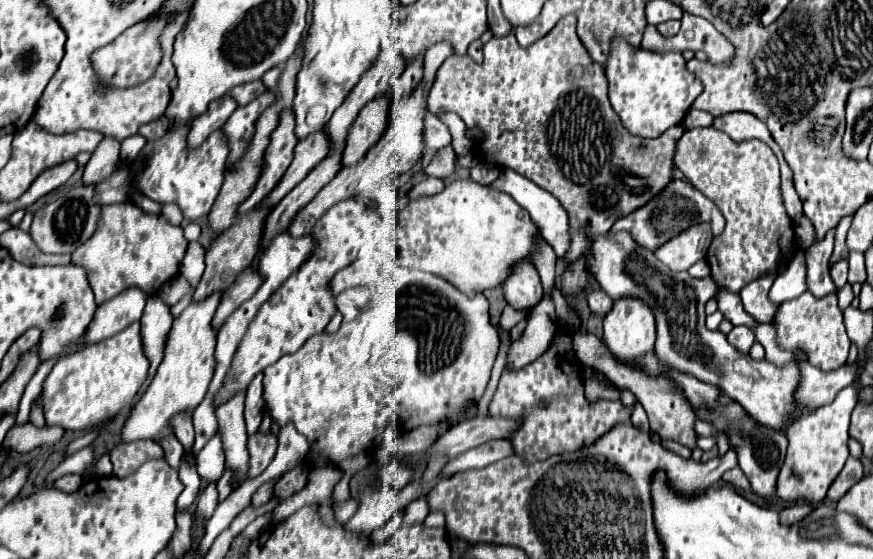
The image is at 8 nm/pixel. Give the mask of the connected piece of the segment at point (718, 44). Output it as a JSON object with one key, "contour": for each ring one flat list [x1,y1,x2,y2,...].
{"contour":[[687,12,683,14,681,30,677,36,663,38,653,26,647,26,641,46,647,50,704,50,708,61,713,64,729,62,735,53,733,45,715,30,715,26,711,26,709,20]]}

